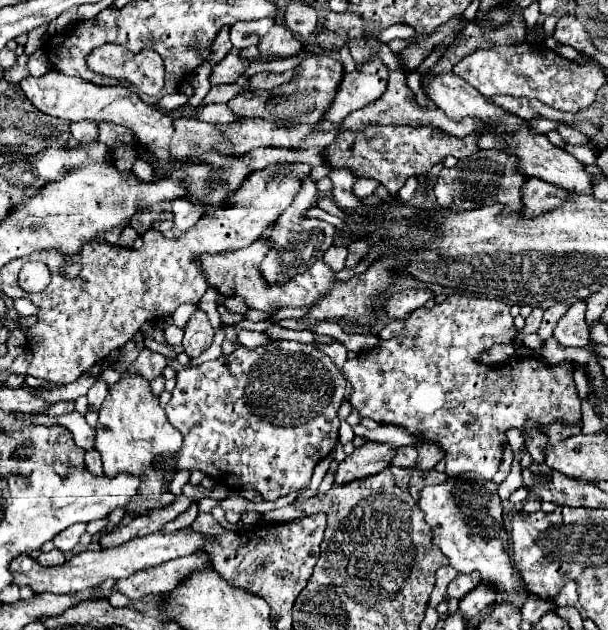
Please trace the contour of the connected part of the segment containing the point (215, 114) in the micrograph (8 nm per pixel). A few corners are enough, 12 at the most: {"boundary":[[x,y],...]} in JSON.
{"boundary":[[227,104],[199,105],[198,120],[231,123],[239,119]]}

